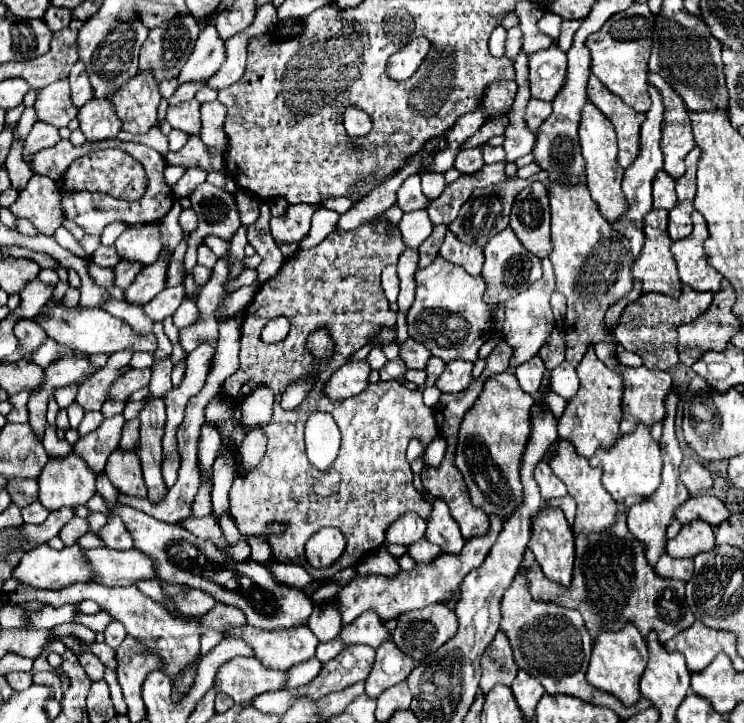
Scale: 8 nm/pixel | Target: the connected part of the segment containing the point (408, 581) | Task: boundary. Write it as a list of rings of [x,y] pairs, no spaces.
[[[489,518],[489,520],[493,526],[493,530],[489,532],[489,538],[473,538],[473,542],[467,542],[463,546],[461,554],[439,554],[437,558],[433,558],[433,562],[415,564],[415,568],[411,572],[401,570],[401,574],[397,574],[393,580],[385,578],[385,576],[361,576],[361,574],[357,574],[353,578],[353,582],[349,582],[347,586],[343,586],[343,590],[337,592],[343,624],[349,624],[353,618],[357,618],[359,614],[363,614],[367,610],[375,610],[377,616],[387,622],[387,620],[393,620],[407,610],[425,608],[431,604],[443,604],[443,606],[453,608],[455,590],[459,588],[459,584],[463,582],[463,578],[471,570],[481,566],[489,548],[493,546],[497,534],[501,532],[503,522],[497,522],[497,518]]]

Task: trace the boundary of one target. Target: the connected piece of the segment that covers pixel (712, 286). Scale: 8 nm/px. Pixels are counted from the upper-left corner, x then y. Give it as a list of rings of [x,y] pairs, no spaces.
[[[696,210],[691,214],[693,231],[687,238],[673,242],[671,252],[679,268],[679,278],[703,292],[719,292],[721,290],[721,274],[709,266],[709,256],[705,252],[705,240],[709,232],[705,218]]]

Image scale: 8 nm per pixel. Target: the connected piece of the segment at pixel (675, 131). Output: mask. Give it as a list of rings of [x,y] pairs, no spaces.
[[[649,74],[647,82],[659,88],[665,102],[665,122],[661,126],[663,128],[661,150],[665,156],[663,170],[673,178],[681,178],[681,174],[685,174],[683,158],[695,146],[691,138],[689,114],[685,110],[685,104],[681,102],[681,96],[673,92],[671,86],[659,74]]]

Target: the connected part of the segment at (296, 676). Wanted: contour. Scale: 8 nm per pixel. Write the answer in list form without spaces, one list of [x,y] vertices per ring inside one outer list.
[[[309,658],[305,662],[299,662],[297,666],[291,666],[285,674],[285,686],[283,690],[291,690],[291,688],[299,688],[299,686],[305,686],[307,682],[311,682],[317,672],[321,670],[321,662],[317,658]]]

